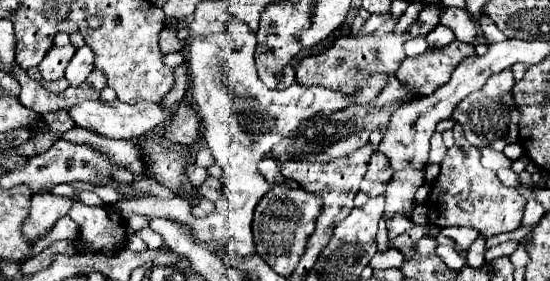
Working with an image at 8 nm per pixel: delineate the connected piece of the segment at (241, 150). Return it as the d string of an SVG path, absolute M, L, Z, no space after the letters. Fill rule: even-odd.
M230 19L230 27L226 33L194 37L188 43L188 75L194 103L198 105L198 117L202 119L202 135L206 139L208 149L212 151L216 163L224 169L222 183L226 185L226 193L230 197L228 213L214 213L206 219L194 219L191 205L186 199L172 199L147 196L140 199L123 199L108 205L117 210L124 220L133 215L163 217L190 225L194 235L200 241L222 241L226 249L234 255L252 255L254 253L254 237L252 237L252 217L258 201L270 191L268 181L258 173L258 161L286 135L290 135L302 121L312 119L314 115L330 117L336 111L348 109L356 103L354 95L342 95L324 87L302 87L294 83L284 91L270 91L256 73L254 65L254 35L244 23ZM264 121L264 133L250 131L250 123Z

